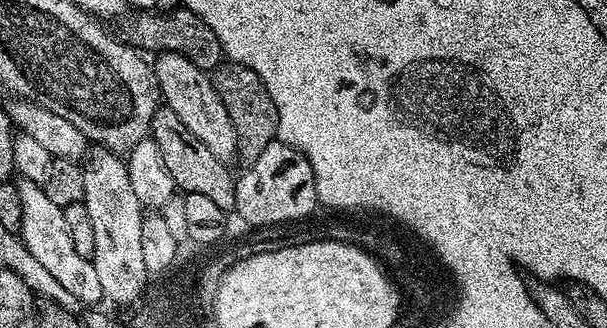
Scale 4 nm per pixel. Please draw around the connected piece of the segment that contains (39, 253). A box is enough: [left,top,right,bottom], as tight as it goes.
[16,179,105,305]

